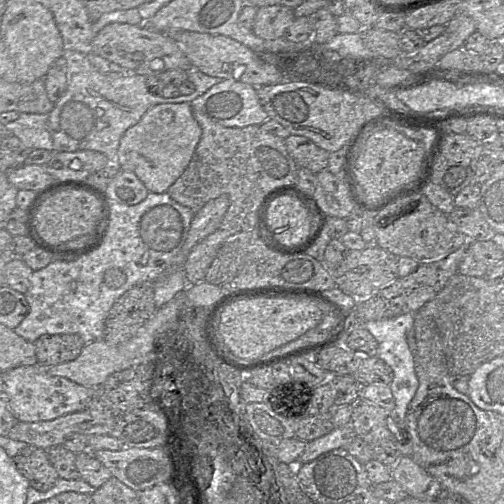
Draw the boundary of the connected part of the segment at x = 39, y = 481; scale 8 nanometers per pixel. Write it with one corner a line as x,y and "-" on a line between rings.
28,445
15,455
14,463
30,486
40,492
50,490
60,478
48,451
40,447

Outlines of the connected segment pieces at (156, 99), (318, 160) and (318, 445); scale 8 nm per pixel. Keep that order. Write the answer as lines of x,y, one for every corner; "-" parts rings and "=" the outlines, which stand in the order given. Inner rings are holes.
64,50
62,57
67,64
67,88
63,95
54,103
53,109
43,114
19,113
16,120
5,125
14,136
19,138
22,149
26,151
33,149
44,149
52,152
90,150
100,152
110,162
114,162
122,136
130,127
137,124
150,108
157,104
191,103
212,86
222,81
220,78
210,77
199,70
189,68
188,80
195,85
195,91
190,95
164,98
149,92
145,76
130,74
123,67
96,54
83,54
74,50
=
290,135
284,141
289,154
299,168
307,168
315,174
328,168
330,153
308,138
=
349,425
334,428
328,434
306,442
305,450
298,459
298,464
310,462
320,455
337,448
346,448
355,433

